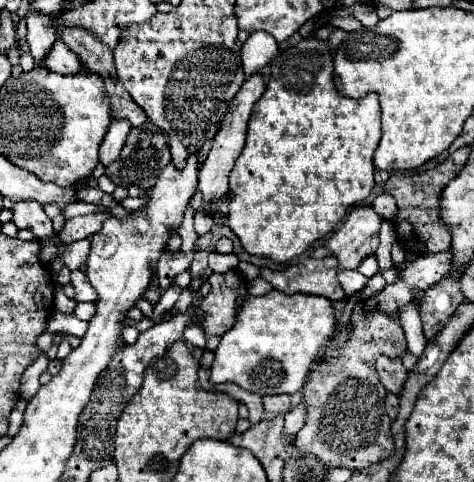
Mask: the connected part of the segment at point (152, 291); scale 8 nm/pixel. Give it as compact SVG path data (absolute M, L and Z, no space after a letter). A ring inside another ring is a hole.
M154 274L154 278L152 278L152 282L150 282L150 286L146 288L146 294L144 294L144 298L148 300L148 302L152 302L152 304L158 304L158 300L160 300L160 286L158 286L158 278L156 278L156 274Z

